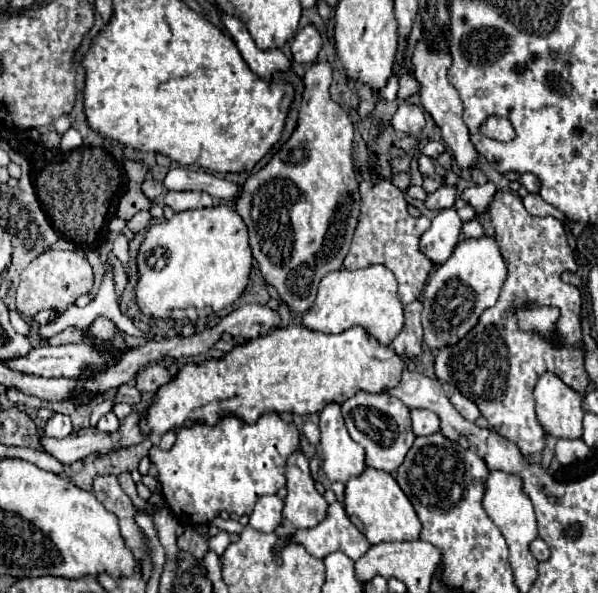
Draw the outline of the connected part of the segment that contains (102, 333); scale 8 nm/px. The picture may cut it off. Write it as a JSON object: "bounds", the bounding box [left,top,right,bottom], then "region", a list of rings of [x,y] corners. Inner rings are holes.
{"bounds":[87,317,127,349],"region":[[[99,317],[99,319],[95,319],[87,329],[89,329],[99,341],[101,341],[101,339],[107,339],[107,341],[111,341],[113,345],[117,345],[117,347],[121,347],[121,349],[127,347],[127,345],[123,343],[123,339],[117,335],[117,327],[115,327],[115,323],[109,321],[107,317]]]}

